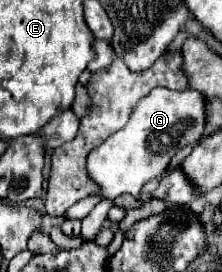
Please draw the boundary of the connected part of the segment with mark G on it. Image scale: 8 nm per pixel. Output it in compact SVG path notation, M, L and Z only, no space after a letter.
M154 88L132 112L128 124L120 128L116 134L112 134L104 144L94 148L88 154L88 174L90 178L100 186L100 194L108 200L114 200L120 194L132 194L140 196L140 188L150 180L158 178L164 168L168 166L170 158L178 152L178 148L184 146L194 146L198 140L202 140L206 128L206 100L202 92L194 92L192 88L188 90L166 90L166 88Z

